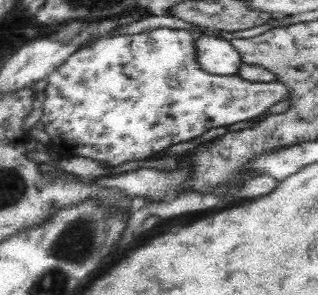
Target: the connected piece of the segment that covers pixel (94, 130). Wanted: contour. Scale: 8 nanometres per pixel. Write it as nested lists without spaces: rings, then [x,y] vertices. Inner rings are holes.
[[[156,29],[155,31],[150,31],[147,33],[140,33],[139,35],[124,35],[121,37],[114,37],[114,38],[108,38],[103,39],[98,42],[96,42],[93,46],[82,48],[76,51],[73,55],[70,55],[68,57],[68,60],[61,66],[56,69],[50,76],[46,77],[49,84],[47,85],[46,89],[44,90],[44,94],[46,94],[46,97],[44,97],[43,101],[43,116],[41,118],[41,121],[47,125],[46,132],[50,137],[52,138],[50,142],[50,151],[56,153],[59,158],[70,158],[74,156],[78,157],[90,157],[90,159],[95,159],[96,161],[99,161],[100,163],[103,163],[103,165],[110,167],[115,165],[120,165],[120,163],[124,163],[125,161],[138,161],[138,159],[149,159],[152,157],[155,157],[155,154],[163,149],[167,149],[171,145],[176,145],[176,143],[182,143],[183,141],[190,141],[191,139],[196,139],[196,137],[200,137],[201,135],[204,135],[208,130],[214,129],[217,127],[222,126],[231,126],[236,123],[240,123],[241,121],[248,121],[249,119],[255,119],[260,114],[266,113],[268,109],[271,107],[274,107],[276,103],[280,103],[280,101],[290,101],[290,97],[292,97],[292,92],[290,92],[290,88],[288,86],[284,85],[280,81],[274,81],[270,83],[250,83],[249,81],[244,81],[241,77],[238,77],[237,75],[232,76],[216,76],[216,75],[210,75],[209,73],[206,73],[205,71],[202,71],[200,68],[198,68],[198,64],[194,62],[194,46],[193,41],[196,38],[192,38],[190,36],[190,31],[186,30],[174,30],[174,29]]]

